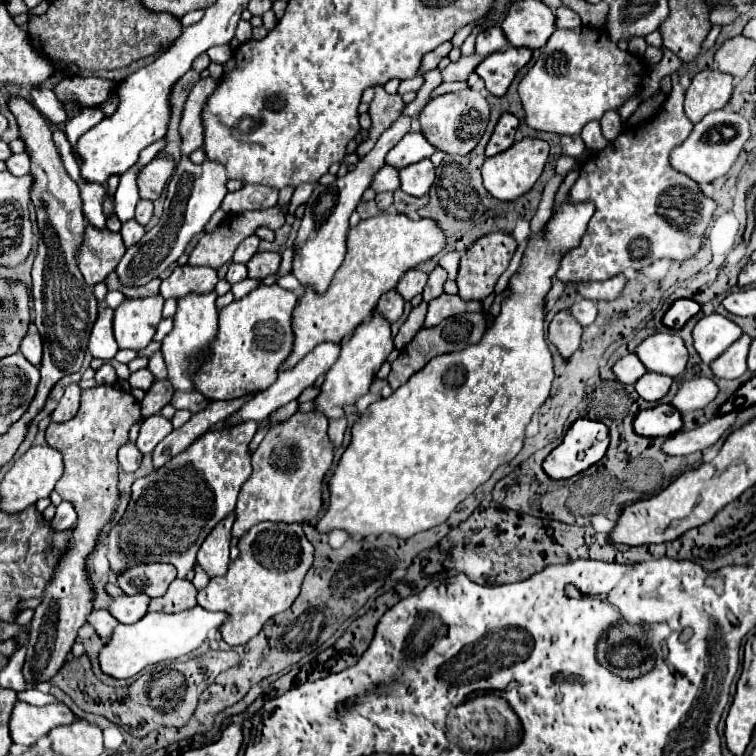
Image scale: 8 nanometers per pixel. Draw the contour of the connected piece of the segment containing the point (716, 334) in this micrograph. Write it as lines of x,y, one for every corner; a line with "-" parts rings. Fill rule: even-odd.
716,313
702,317
694,325
694,331
692,331
694,349
698,351
698,355
704,363
712,363
740,335
742,335
742,331
736,323
732,323
724,315
716,315

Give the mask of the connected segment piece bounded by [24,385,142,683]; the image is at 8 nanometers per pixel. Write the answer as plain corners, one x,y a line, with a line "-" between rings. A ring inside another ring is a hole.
98,385
82,391
82,405
78,413
64,423
50,423
46,429
46,443
60,451
64,457
64,475
58,479
54,491
74,505
78,521
72,529
70,543
62,553
52,579
46,583
40,605
34,609
34,617
28,629
24,679
32,683
46,683
56,675
56,669
66,661
78,629
92,613
94,589
88,581
86,559
100,543
106,525
112,521
118,509
118,459
116,451
122,441
128,441
130,427
142,421
140,403
126,391
112,385

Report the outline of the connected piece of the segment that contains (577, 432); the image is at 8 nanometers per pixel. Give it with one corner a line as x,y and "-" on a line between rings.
576,419
570,425
564,441
544,459
544,473
552,479
570,479
572,475
598,463
606,453
608,443
610,437
604,423

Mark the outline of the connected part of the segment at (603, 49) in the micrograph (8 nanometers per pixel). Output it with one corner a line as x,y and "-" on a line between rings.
590,27
556,29
538,61
518,85
518,95
526,111
526,125
536,131
558,135
580,133
588,121
600,119
608,109
618,109
632,97
646,71
643,61
618,49
602,31

